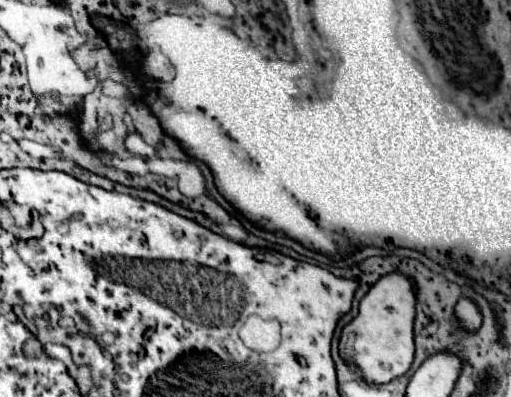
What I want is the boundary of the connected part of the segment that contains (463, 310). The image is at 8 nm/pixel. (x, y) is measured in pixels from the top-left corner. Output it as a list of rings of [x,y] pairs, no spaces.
[[[461,297],[457,301],[457,305],[455,305],[455,319],[459,321],[461,329],[471,331],[471,333],[479,331],[481,323],[483,323],[483,315],[481,315],[479,307],[471,299],[467,299],[467,297]]]

